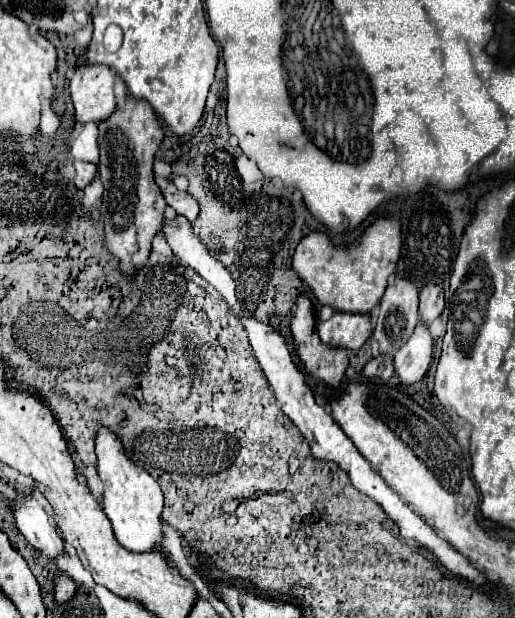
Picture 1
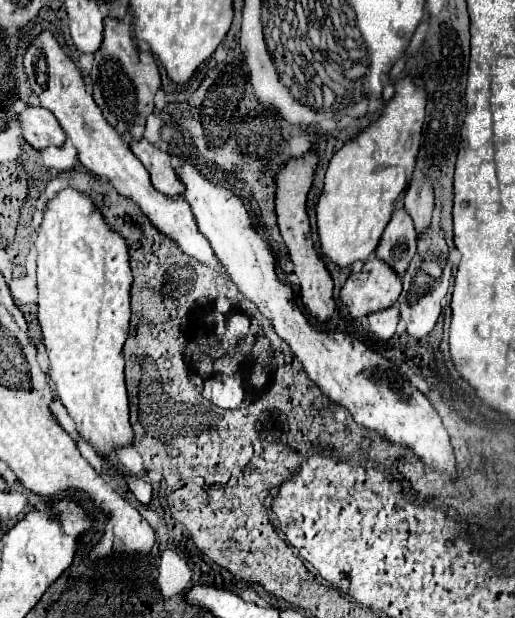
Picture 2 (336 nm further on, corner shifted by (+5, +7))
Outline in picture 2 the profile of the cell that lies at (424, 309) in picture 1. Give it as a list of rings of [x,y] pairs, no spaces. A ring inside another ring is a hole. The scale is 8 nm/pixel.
[[[428,178],[410,182],[408,192],[404,196],[404,208],[412,216],[416,234],[422,236],[426,228],[432,224],[432,208],[434,208],[432,184],[428,184]]]

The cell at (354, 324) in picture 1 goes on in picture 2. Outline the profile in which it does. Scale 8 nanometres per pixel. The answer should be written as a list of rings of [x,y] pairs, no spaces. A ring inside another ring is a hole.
[[[374,258],[374,260],[368,260],[368,264],[364,264],[360,272],[348,276],[346,284],[340,290],[340,300],[348,308],[350,318],[362,318],[362,316],[368,316],[372,312],[380,312],[382,308],[394,306],[400,292],[402,292],[400,278],[392,272],[390,266],[386,266],[384,262]]]

